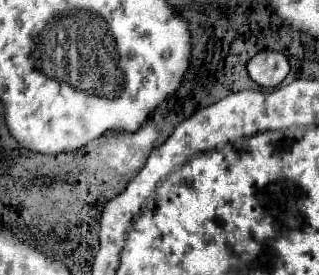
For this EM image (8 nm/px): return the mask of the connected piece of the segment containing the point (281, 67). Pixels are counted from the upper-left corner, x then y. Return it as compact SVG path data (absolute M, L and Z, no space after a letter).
M260 51L248 61L248 73L260 87L276 87L288 75L288 59L276 51Z

